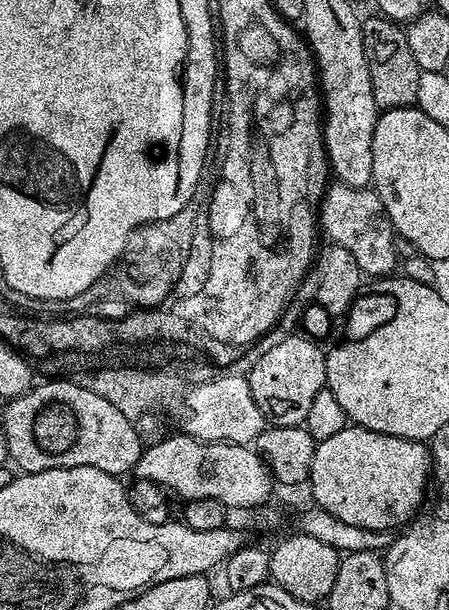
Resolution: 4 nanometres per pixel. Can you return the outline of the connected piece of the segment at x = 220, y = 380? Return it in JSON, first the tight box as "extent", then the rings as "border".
{"extent":[183,375,266,446],"border":[[[221,375],[212,382],[189,388],[183,398],[183,432],[199,441],[227,441],[229,445],[251,446],[256,436],[266,428],[266,419],[254,403],[247,376]]]}

